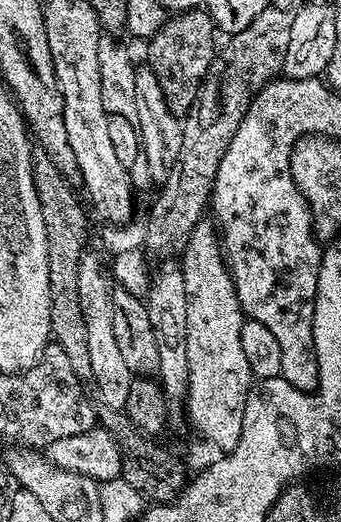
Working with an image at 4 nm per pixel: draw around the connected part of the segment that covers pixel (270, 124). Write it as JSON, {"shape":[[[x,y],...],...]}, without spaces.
{"shape":[[[296,80],[296,85],[275,85],[273,82],[266,84],[262,92],[251,99],[226,146],[212,188],[213,218],[220,228],[222,249],[234,279],[242,314],[247,320],[260,321],[260,325],[271,330],[276,341],[280,341],[280,357],[286,355],[286,343],[290,343],[290,339],[298,343],[298,339],[310,339],[313,335],[314,302],[318,296],[323,252],[320,240],[314,234],[311,207],[292,177],[290,168],[296,141],[306,135],[306,127],[318,127],[318,93],[300,95],[302,89],[300,80]]]}

